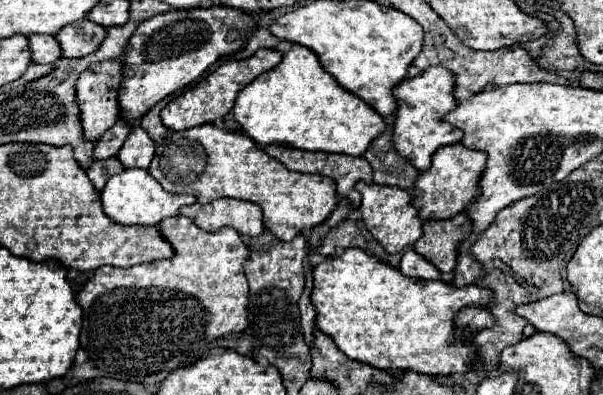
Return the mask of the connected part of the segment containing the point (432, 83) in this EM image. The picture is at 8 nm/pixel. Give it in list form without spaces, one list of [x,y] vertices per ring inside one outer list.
[[[429,67],[421,75],[405,79],[403,83],[399,83],[399,87],[395,87],[395,99],[399,103],[395,131],[393,131],[395,147],[419,171],[427,171],[431,167],[431,157],[439,147],[453,145],[463,139],[463,129],[443,121],[443,117],[457,107],[453,89],[455,89],[455,75],[445,67]]]

